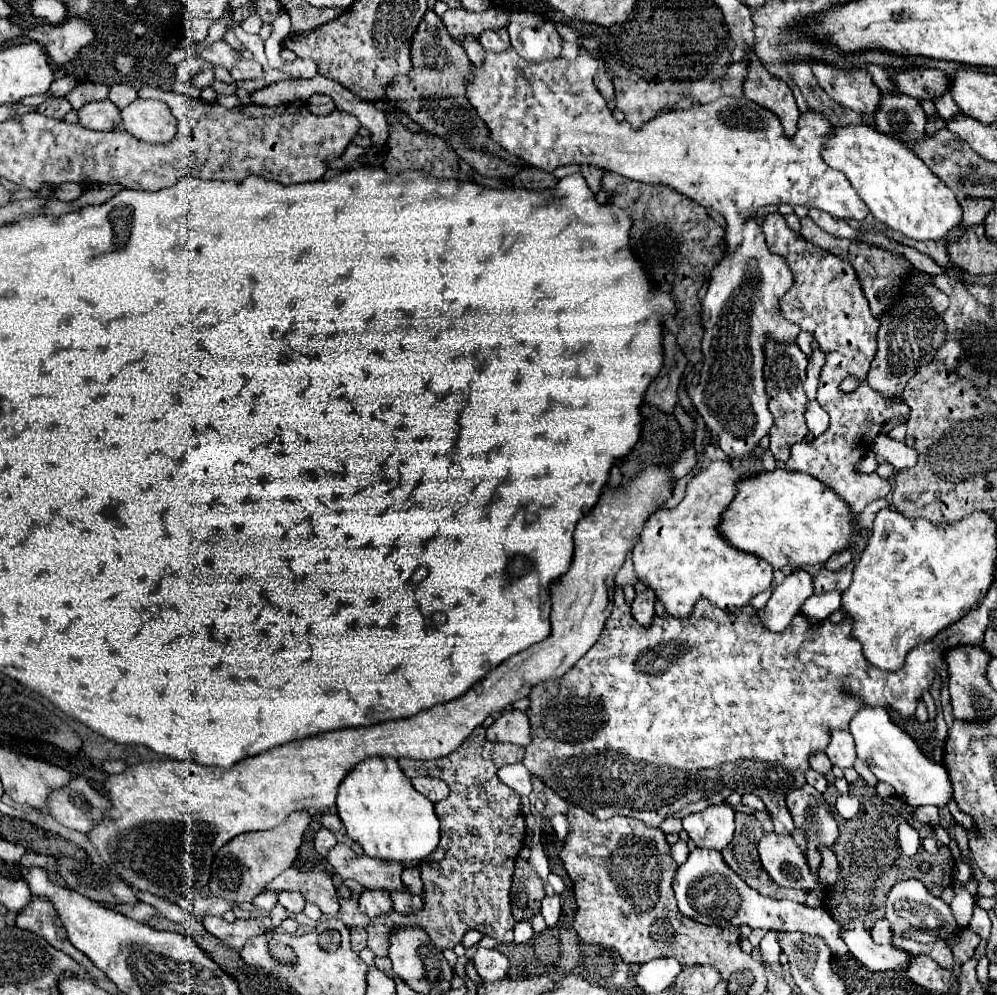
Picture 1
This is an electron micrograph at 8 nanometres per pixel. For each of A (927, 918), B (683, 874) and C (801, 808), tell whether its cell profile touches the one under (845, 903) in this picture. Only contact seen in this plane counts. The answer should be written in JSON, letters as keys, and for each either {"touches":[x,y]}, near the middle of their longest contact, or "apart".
{"A":{"touches":[891,887]},"B":{"touches":[830,914]},"C":{"touches":[837,829]}}

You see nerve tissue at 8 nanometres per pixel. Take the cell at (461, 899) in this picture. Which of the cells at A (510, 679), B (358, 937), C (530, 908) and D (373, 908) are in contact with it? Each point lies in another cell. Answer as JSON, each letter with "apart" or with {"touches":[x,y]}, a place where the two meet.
{"A":{"touches":[442,756]},"B":{"touches":[366,936]},"C":{"touches":[509,891]},"D":{"touches":[381,915]}}

